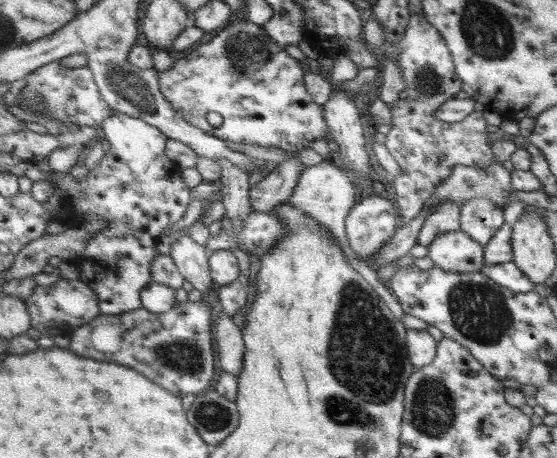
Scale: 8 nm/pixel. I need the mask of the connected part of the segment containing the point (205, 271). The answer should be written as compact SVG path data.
M186 234L171 245L169 254L183 278L203 295L208 293L209 285L214 283L214 279L206 248L195 243L195 239Z

